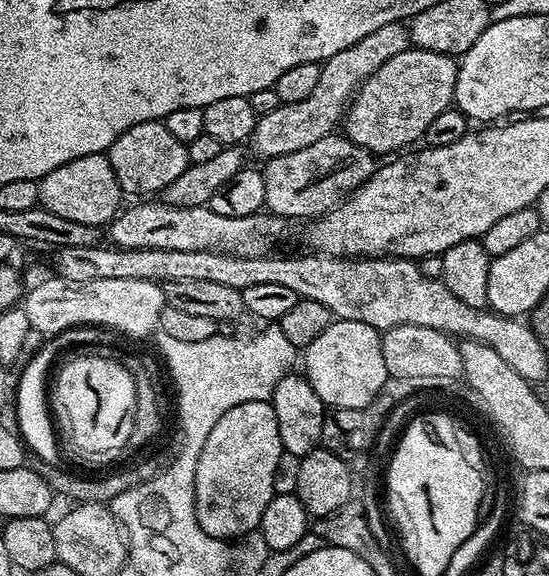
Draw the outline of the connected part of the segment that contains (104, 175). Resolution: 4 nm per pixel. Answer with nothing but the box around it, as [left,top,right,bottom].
[38,152,122,228]

